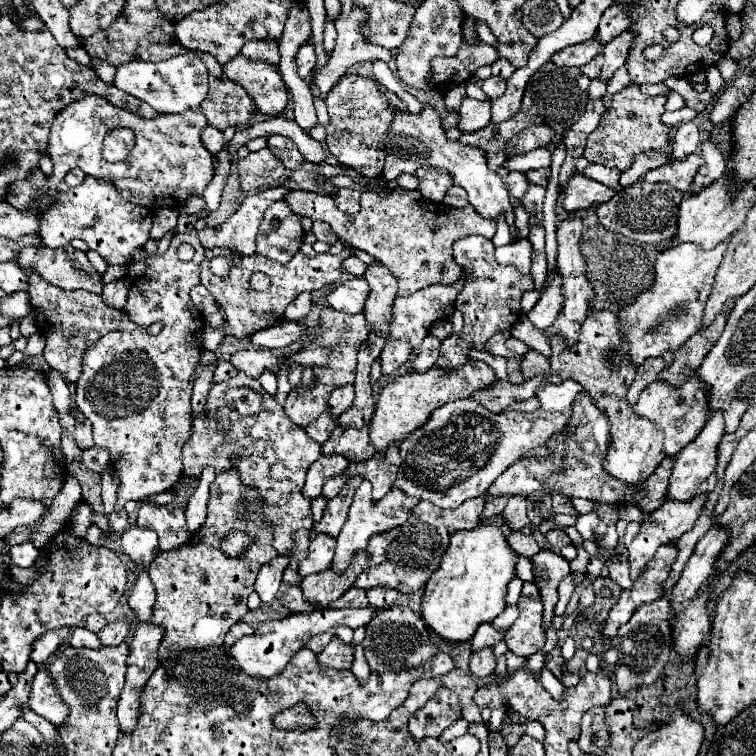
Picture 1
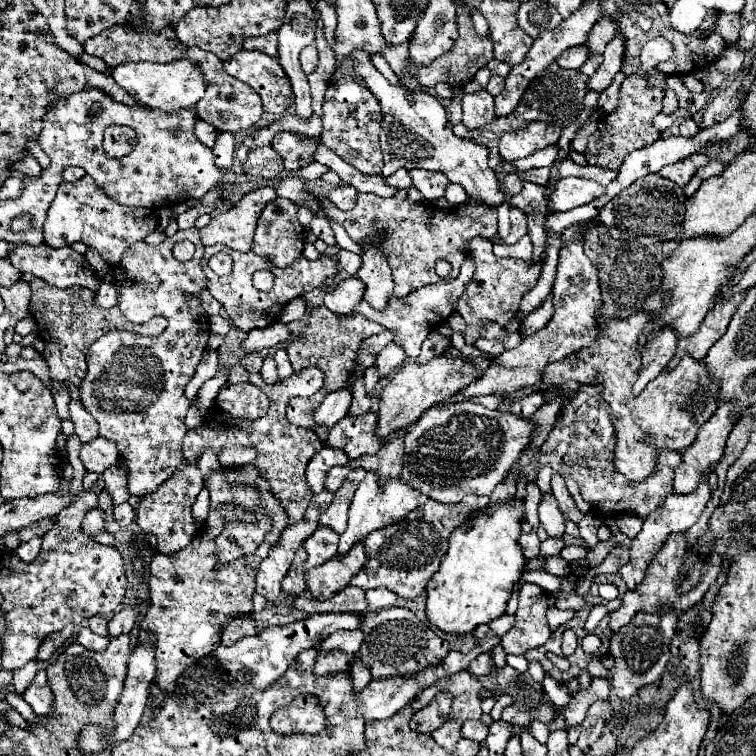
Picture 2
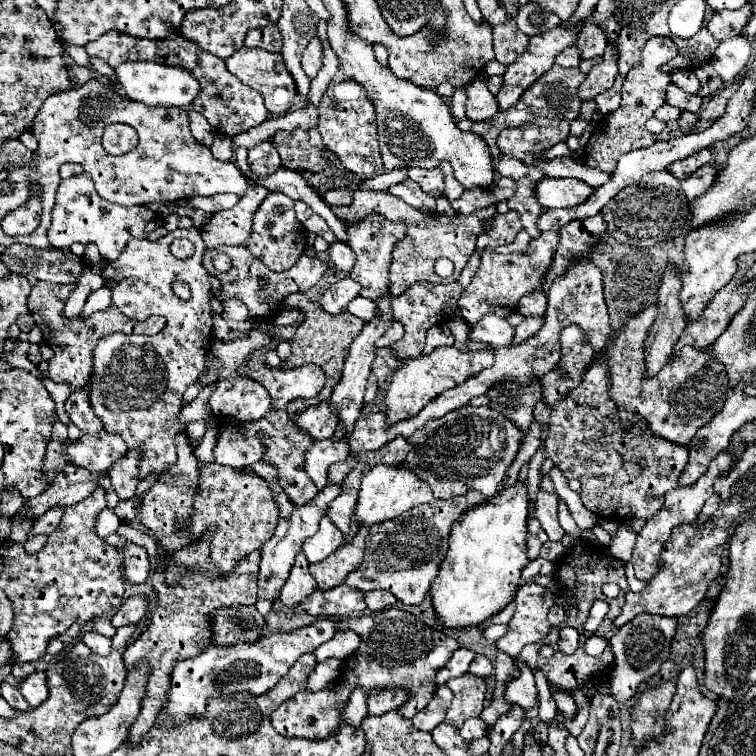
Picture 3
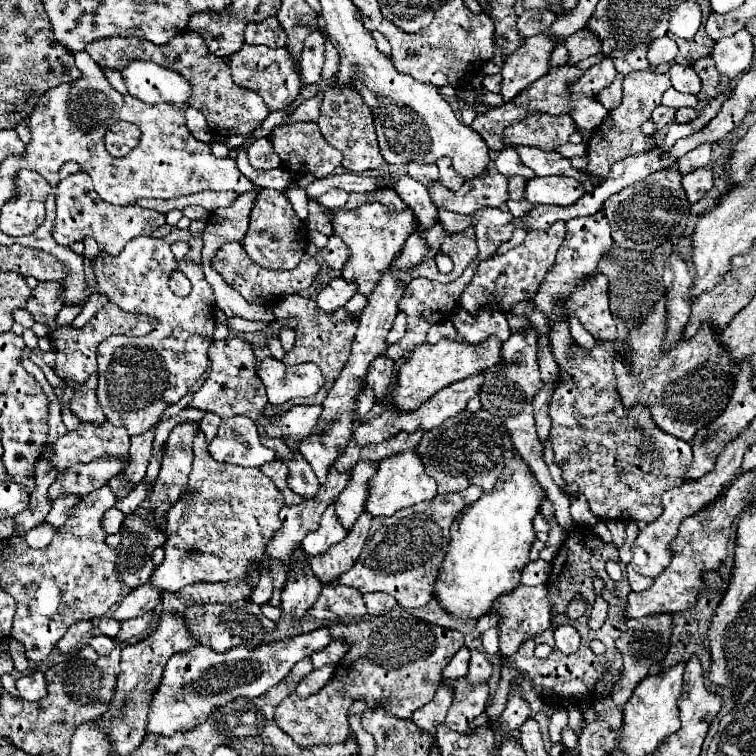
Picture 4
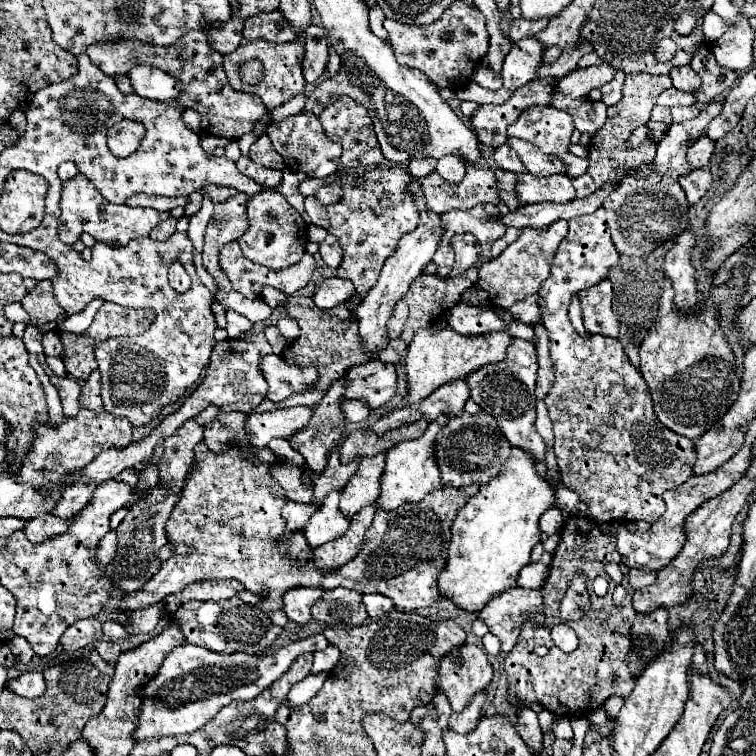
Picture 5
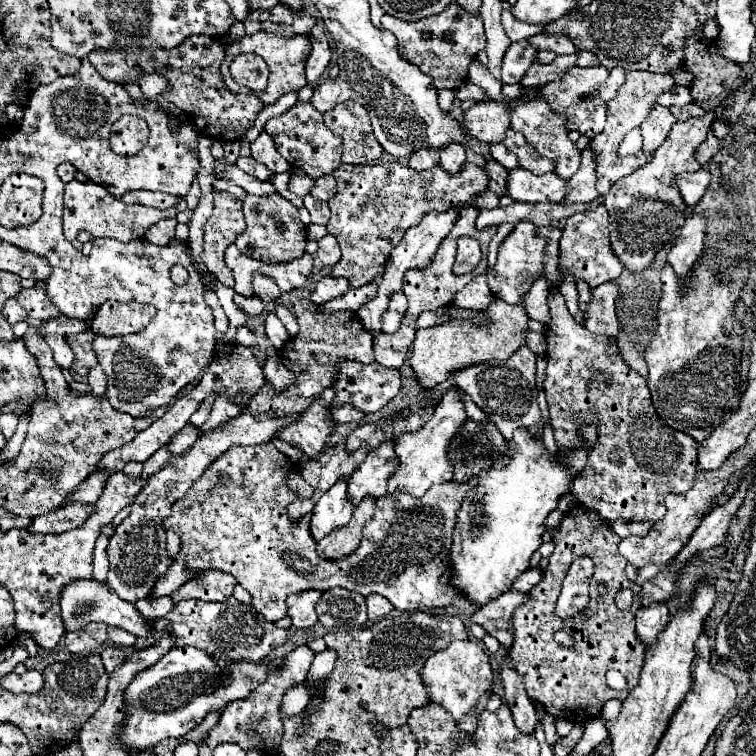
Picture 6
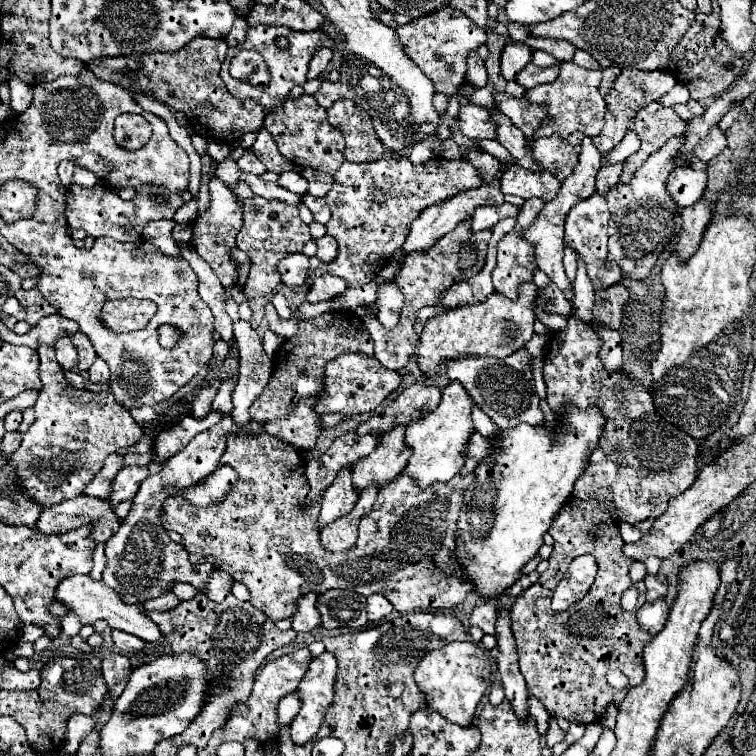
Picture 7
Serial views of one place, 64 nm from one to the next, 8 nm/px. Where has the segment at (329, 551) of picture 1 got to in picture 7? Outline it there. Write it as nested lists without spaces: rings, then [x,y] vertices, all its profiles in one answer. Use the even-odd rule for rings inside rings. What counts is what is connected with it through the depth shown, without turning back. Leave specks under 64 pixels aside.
[[[346,466],[338,472],[332,486],[324,492],[324,500],[320,506],[320,528],[352,510],[356,500],[358,492],[352,484],[352,466]]]

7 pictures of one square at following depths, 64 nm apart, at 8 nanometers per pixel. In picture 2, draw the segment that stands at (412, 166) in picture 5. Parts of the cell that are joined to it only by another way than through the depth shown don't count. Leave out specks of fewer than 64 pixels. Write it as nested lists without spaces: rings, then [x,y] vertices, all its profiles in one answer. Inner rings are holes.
[[[414,168],[410,170],[414,186],[422,192],[426,200],[438,200],[444,196],[444,190],[448,186],[448,178],[444,172],[430,172],[430,170],[420,170]]]

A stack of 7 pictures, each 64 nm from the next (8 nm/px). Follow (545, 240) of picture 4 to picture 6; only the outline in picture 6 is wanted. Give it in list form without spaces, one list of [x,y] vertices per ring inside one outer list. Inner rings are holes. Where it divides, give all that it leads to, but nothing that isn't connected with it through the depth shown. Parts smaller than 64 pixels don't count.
[[[520,220],[514,230],[504,238],[504,242],[498,248],[498,260],[496,264],[486,272],[490,290],[496,298],[506,300],[508,304],[516,304],[522,300],[522,296],[528,292],[532,282],[542,276],[542,250],[544,240],[536,238],[536,226],[530,220]]]

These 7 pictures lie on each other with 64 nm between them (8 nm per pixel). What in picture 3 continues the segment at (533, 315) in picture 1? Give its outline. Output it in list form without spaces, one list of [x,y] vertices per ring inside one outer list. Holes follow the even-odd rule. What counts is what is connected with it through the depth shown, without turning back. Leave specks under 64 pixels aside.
[[[526,318],[526,320],[516,328],[516,336],[512,338],[512,344],[510,344],[510,346],[518,346],[518,344],[522,344],[524,340],[532,338],[532,336],[540,330],[540,324],[542,324],[540,318]]]

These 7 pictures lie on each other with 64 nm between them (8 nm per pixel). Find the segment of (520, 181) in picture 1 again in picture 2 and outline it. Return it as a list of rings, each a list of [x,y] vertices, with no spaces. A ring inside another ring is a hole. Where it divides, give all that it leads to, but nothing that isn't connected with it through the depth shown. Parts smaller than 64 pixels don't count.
[[[506,174],[504,182],[502,182],[502,188],[504,188],[504,192],[506,192],[508,196],[514,196],[516,192],[520,192],[522,182],[520,182],[520,178],[518,178],[516,174]]]

